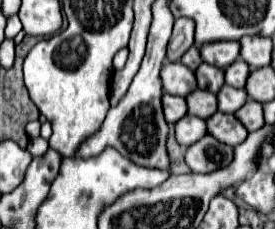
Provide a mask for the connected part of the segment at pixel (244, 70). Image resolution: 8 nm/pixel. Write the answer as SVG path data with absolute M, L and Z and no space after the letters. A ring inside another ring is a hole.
M235 60L231 66L225 68L225 84L233 88L243 88L249 74L249 66L243 60Z

